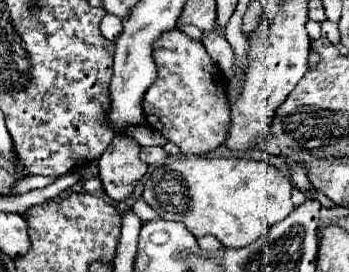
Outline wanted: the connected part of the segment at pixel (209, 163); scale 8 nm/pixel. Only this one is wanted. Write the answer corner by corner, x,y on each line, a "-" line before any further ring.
171,159
163,167
155,169
145,183
143,199
161,213
163,219
181,221
195,237
213,235
225,247
245,247
255,239
267,235
267,231
283,221
291,211
291,183
283,177
275,167
261,161
245,161
245,159

